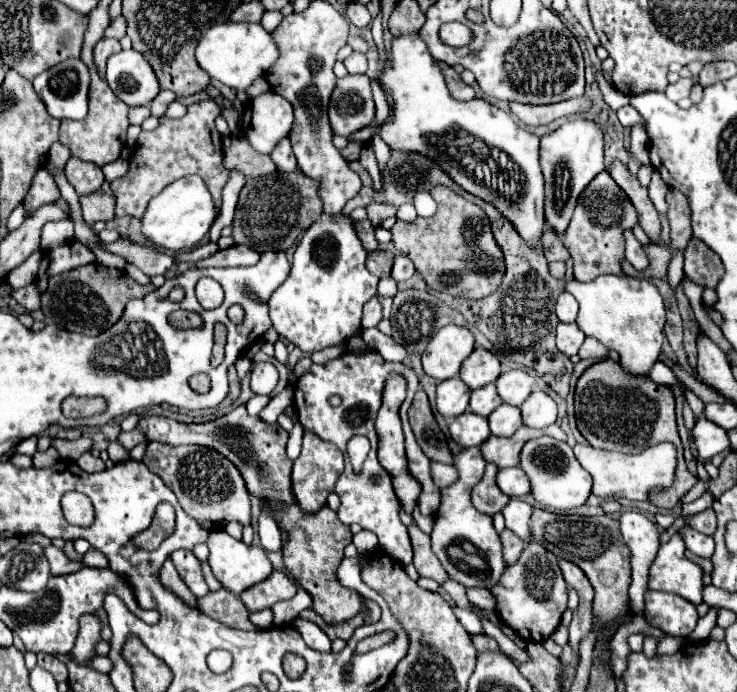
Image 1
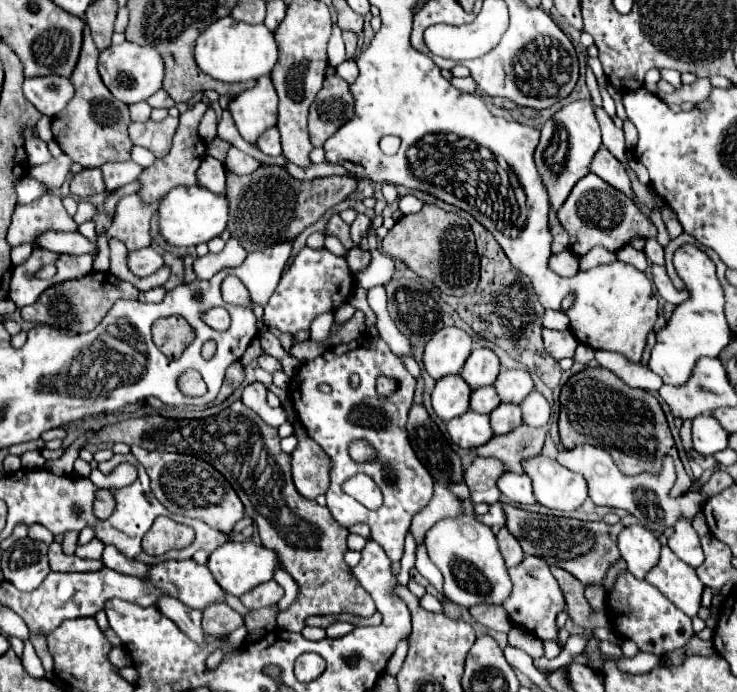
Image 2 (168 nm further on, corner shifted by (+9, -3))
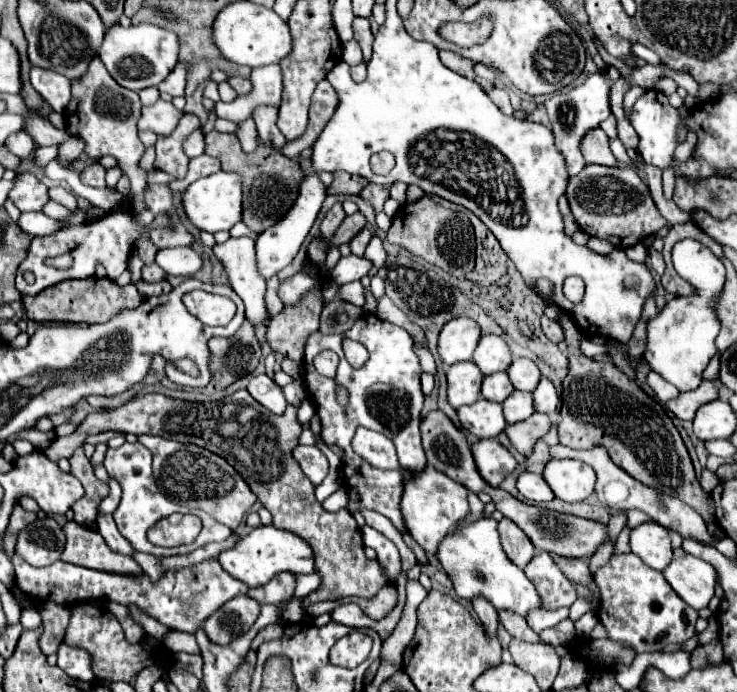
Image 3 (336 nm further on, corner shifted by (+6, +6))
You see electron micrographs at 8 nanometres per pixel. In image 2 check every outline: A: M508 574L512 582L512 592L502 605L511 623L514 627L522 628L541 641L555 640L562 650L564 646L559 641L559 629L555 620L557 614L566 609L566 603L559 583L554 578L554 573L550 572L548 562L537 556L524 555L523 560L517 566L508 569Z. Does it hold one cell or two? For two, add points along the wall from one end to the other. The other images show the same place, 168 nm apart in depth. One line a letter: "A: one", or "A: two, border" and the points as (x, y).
A: one

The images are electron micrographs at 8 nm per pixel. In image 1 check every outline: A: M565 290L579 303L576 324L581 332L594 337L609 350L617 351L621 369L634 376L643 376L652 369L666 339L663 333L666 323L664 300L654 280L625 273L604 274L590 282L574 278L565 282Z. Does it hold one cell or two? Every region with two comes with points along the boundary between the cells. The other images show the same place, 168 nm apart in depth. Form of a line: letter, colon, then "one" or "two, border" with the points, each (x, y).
A: one

